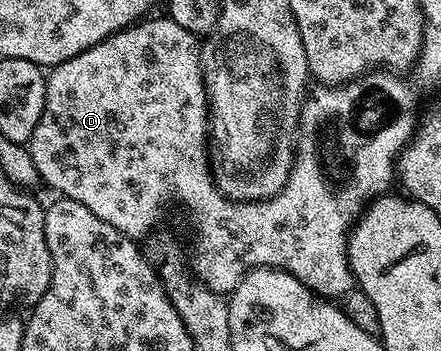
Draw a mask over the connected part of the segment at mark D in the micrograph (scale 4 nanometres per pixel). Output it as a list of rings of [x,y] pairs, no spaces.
[[[145,18],[136,24],[129,25],[128,28],[122,28],[120,32],[111,34],[103,42],[99,42],[95,46],[91,46],[87,50],[83,50],[83,54],[75,54],[75,58],[67,58],[67,62],[62,64],[54,64],[52,68],[48,69],[45,78],[45,105],[43,106],[43,114],[39,118],[39,124],[35,126],[35,132],[31,134],[31,138],[28,142],[28,150],[31,154],[31,158],[35,162],[35,170],[37,171],[40,183],[46,184],[49,188],[54,188],[57,194],[60,194],[64,199],[74,200],[75,202],[83,202],[83,206],[87,206],[87,210],[91,210],[91,214],[96,214],[99,218],[103,218],[103,222],[111,222],[111,226],[115,226],[115,230],[119,230],[124,236],[129,237],[131,240],[138,242],[144,241],[143,238],[156,226],[161,220],[161,215],[165,212],[165,207],[168,206],[172,200],[181,200],[183,207],[189,211],[189,220],[193,223],[193,232],[197,235],[197,241],[193,244],[193,252],[191,248],[191,271],[198,281],[204,287],[210,288],[212,292],[220,292],[222,294],[228,294],[232,292],[233,288],[237,283],[243,279],[246,272],[251,268],[278,268],[283,270],[287,274],[291,274],[295,278],[299,278],[299,282],[303,282],[303,286],[307,286],[312,292],[317,293],[319,296],[326,298],[344,298],[346,294],[354,291],[355,281],[353,278],[353,271],[349,268],[349,233],[354,224],[357,222],[358,216],[361,215],[363,209],[378,196],[386,195],[390,191],[389,188],[392,184],[395,184],[395,173],[397,170],[397,157],[401,155],[401,151],[409,145],[409,139],[413,137],[414,132],[419,127],[419,111],[417,112],[417,96],[409,89],[409,84],[405,80],[400,80],[398,73],[393,70],[369,70],[366,71],[364,76],[357,77],[356,80],[348,80],[346,84],[340,86],[317,86],[317,89],[310,91],[306,95],[305,101],[301,103],[301,122],[299,125],[299,131],[297,134],[297,143],[295,145],[295,159],[293,162],[293,169],[291,174],[287,178],[287,182],[278,190],[274,196],[267,197],[266,200],[229,200],[224,196],[217,188],[217,184],[213,180],[213,174],[211,171],[211,165],[209,162],[209,106],[205,99],[205,83],[201,77],[201,44],[199,43],[198,37],[194,36],[192,32],[183,30],[183,26],[179,26],[179,22],[168,18],[162,18],[162,20],[149,20],[153,18]]]

